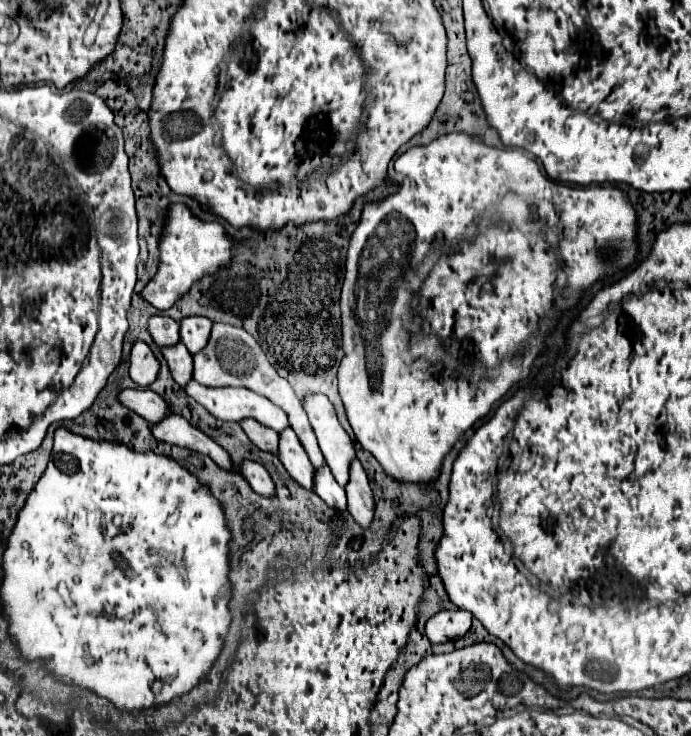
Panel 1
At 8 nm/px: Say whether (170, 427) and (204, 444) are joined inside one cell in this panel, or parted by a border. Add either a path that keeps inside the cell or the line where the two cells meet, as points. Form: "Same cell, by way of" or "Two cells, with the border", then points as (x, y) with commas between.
Same cell, by way of (187, 436)

